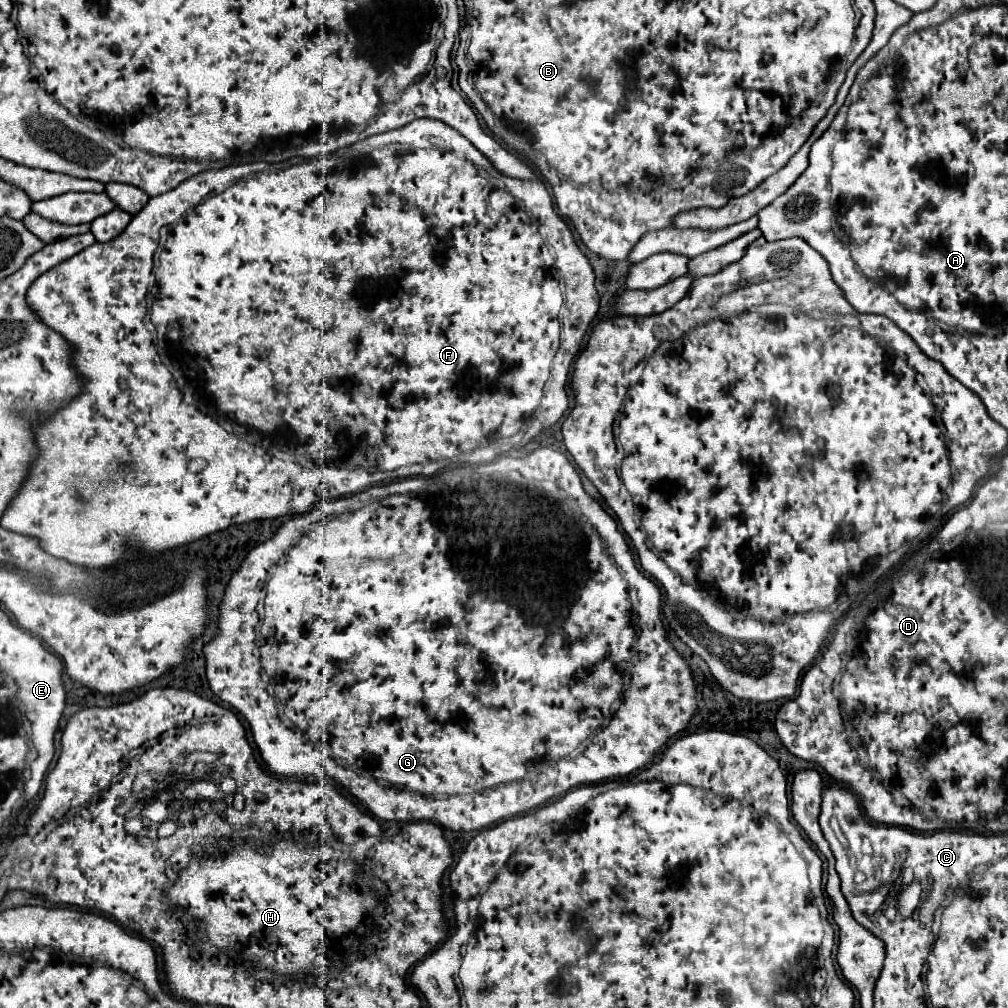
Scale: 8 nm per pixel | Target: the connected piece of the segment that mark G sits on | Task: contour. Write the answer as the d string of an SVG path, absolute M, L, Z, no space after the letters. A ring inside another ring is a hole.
M538 448L538 450L534 450L534 451L533 451L533 452L532 452L532 453L530 453L530 454L529 454L529 455L527 455L527 456L524 456L524 457L521 457L521 458L512 458L512 457L509 457L509 456L507 456L507 454L508 454L508 453L507 453L507 452L506 452L506 453L504 453L504 454L501 454L501 455L500 455L500 456L498 456L498 458L495 458L495 459L494 459L494 461L492 461L492 462L488 462L488 464L479 464L479 465L476 465L476 466L463 466L463 465L458 465L458 466L462 466L462 468L451 468L451 467L448 467L448 468L450 468L450 470L444 470L444 472L442 472L442 474L438 474L438 476L434 476L434 478L406 478L406 479L402 479L402 480L401 480L401 481L394 481L394 482L392 482L392 483L390 483L390 484L387 484L387 485L381 485L381 486L375 486L375 487L371 487L371 488L369 488L369 489L367 489L367 490L365 490L365 491L363 491L363 492L360 492L360 493L357 493L357 494L353 494L353 495L351 495L351 497L350 497L350 496L342 496L342 497L345 497L345 498L340 498L340 499L338 499L338 500L331 500L331 499L329 499L329 500L320 500L320 501L319 501L319 502L318 502L318 504L316 504L316 505L315 505L315 506L314 506L314 510L312 510L312 512L310 512L310 514L306 514L306 516L296 516L296 518L292 518L292 520L296 520L296 524L294 524L294 522L292 522L292 520L288 520L288 522L286 522L286 526L284 526L284 524L282 524L282 528L280 528L280 530L278 530L278 532L276 532L276 534L274 534L274 538L272 538L272 540L268 540L268 542L264 542L264 544L260 544L260 546L256 546L256 548L254 548L254 550L250 550L250 552L248 552L248 556L246 556L246 558L244 558L244 562L242 562L242 566L240 566L240 570L238 570L238 572L236 572L236 574L234 574L234 576L232 576L232 580L230 580L230 582L228 582L228 588L226 588L226 594L224 594L224 600L222 600L222 604L220 604L220 632L218 632L218 636L216 636L216 638L214 638L214 640L212 640L212 642L208 642L208 644L206 644L206 646L204 646L204 654L206 654L206 678L208 678L208 684L210 684L210 688L212 688L212 692L214 692L214 694L216 694L216 696L218 696L218 698L220 698L220 700L222 700L222 702L224 702L224 704L228 704L228 706L232 706L232 708L234 708L234 710L236 710L236 712L240 712L240 714L242 714L242 716L244 716L244 718L246 718L246 720L248 720L248 724L250 724L250 730L252 730L252 736L254 736L254 742L256 742L256 746L258 746L258 748L260 748L260 756L262 756L262 754L264 754L264 762L266 762L266 764L268 764L268 768L270 768L270 772L272 772L272 774L276 774L276 776L282 776L282 778L296 778L296 780L304 780L304 778L310 778L310 777L312 777L312 778L314 778L314 779L315 779L315 780L316 780L316 781L319 781L319 782L322 782L322 783L331 783L331 782L334 782L334 784L338 784L338 786L342 786L342 788L346 788L346 790L348 790L348 792L350 792L350 794L352 794L352 796L354 796L354 798L356 798L356 800L358 800L358 802L360 802L360 804L362 804L362 806L364 806L364 808L366 808L366 810L368 810L368 812L370 812L370 814L372 814L372 816L376 816L376 818L378 818L378 820L396 820L396 822L416 822L416 820L428 820L428 822L434 822L434 820L436 820L436 822L438 822L438 824L440 824L440 826L444 826L444 828L450 828L450 830L482 830L482 828L490 828L490 826L492 826L492 824L496 824L496 822L500 822L500 820L506 820L506 818L512 818L512 816L516 816L516 814L522 814L522 812L528 812L528 810L532 810L532 808L536 808L536 806L542 806L542 804L544 804L544 802L546 802L546 800L550 800L550 798L556 798L556 796L562 796L562 794L566 794L566 792L568 792L568 790L570 790L570 788L574 788L574 786L580 786L580 784L585 784L585 785L590 785L590 784L594 784L594 782L600 782L600 780L610 780L610 778L620 778L620 776L628 776L628 774L630 774L630 773L631 773L631 772L634 772L634 771L635 771L635 770L640 770L640 768L644 768L644 766L648 766L648 764L650 764L650 762L652 762L652 758L654 758L654 756L656 756L656 752L658 752L658 750L660 750L660 748L662 748L662 746L664 746L664 744L666 744L666 742L668 742L668 738L670 738L670 736L674 736L674 734L676 734L676 732L680 732L680 730L684 730L684 729L685 729L685 728L686 728L686 727L687 727L687 725L688 725L688 722L689 722L689 721L690 721L690 719L691 719L691 718L692 718L692 716L693 716L693 714L694 714L694 710L696 710L696 700L694 700L694 694L696 694L696 688L694 688L694 680L692 680L692 672L690 672L690 666L688 666L688 664L686 664L686 662L684 662L684 658L682 658L682 656L680 656L680 654L678 654L678 652L676 652L676 650L674 650L674 648L672 648L672 646L670 646L670 642L668 642L668 640L666 640L666 630L664 630L664 624L662 624L662 618L660 618L660 610L658 610L658 608L660 608L660 598L662 598L662 594L660 594L660 588L658 588L658 586L656 586L656 584L654 584L654 582L652 582L652 580L649 580L649 579L648 579L648 578L646 578L646 577L645 577L645 576L644 576L644 574L643 574L643 573L642 573L642 572L641 572L641 571L640 571L640 569L638 569L638 568L636 568L636 566L634 566L634 560L632 560L632 554L630 554L630 550L628 550L628 546L626 546L626 540L624 540L624 536L622 536L622 534L620 534L620 532L618 532L618 530L616 530L616 522L614 522L614 520L612 520L612 518L610 518L610 516L608 516L608 514L606 514L606 512L604 512L604 510L602 510L602 508L600 508L600 504L598 504L598 502L596 502L596 500L592 500L592 498L590 498L590 496L588 496L588 494L586 494L586 492L584 492L584 488L582 488L582 482L580 482L580 476L578 476L578 472L576 472L576 470L574 470L574 468L572 468L572 464L570 464L570 462L568 462L568 458L566 458L566 456L564 456L564 454L560 454L560 452L556 452L556 450L550 450L550 448ZM566 492L568 492L568 494L570 494L570 496L572 496L572 498L574 498L574 500L576 500L576 502L578 502L578 508L580 508L580 510L582 510L582 514L584 514L584 516L586 516L586 518L588 518L588 520L590 520L590 524L594 524L594 526L590 526L590 524L588 524L588 520L586 520L586 518L584 518L584 516L582 516L582 514L580 514L580 512L578 512L578 510L576 510L576 504L574 504L574 502L572 502L572 500L570 500L570 498L568 498L568 496L566 496ZM264 612L266 612L266 620L276 620L276 634L272 634L272 636L268 636L268 638L266 638L266 644L264 644L264 654L266 654L266 656L268 656L268 658L274 658L274 660L276 660L276 662L266 662L266 664L270 664L270 666L268 666L268 668L266 668L266 672L268 672L268 674L270 674L270 682L272 682L272 684L274 684L274 692L276 692L276 698L278 698L278 700L280 700L280 704L282 704L282 708L284 708L284 716L282 716L282 718L280 718L280 710L278 710L278 702L276 702L276 700L274 700L274 698L272 698L272 696L270 696L270 694L268 694L268 692L266 692L266 686L264 686L264 682L262 682L262 678L260 678L260 670L262 670L262 666L260 666L260 658L258 658L258 656L256 656L256 654L254 654L254 648L256 648L256 643L257 643L257 648L260 648L260 628L262 628L262 622L264 622ZM570 634L574 634L574 690L572 690L572 672L570 672L570 670L568 670L568 668L570 668L570 658L572 658L572 644L570 644L570 638L572 638L572 636L570 636ZM627 679L630 679L630 687L629 687L629 688L628 688L628 690L626 690L626 696L624 696L624 698L622 698L622 696L623 696L623 693L624 693L624 691L625 691L625 689L626 689L626 687L625 687L625 684L626 684L626 683L627 683ZM621 698L622 698L622 704L620 704L620 708L618 708L618 710L616 710L616 714L614 714L614 716L612 716L612 704L614 704L614 702L618 702L618 700L621 700ZM502 762L504 762L504 764L506 764L506 768L504 768L504 770L506 770L506 772L502 772L502 774L500 774L500 770L502 770L502 768L500 768L500 764L502 764Z

